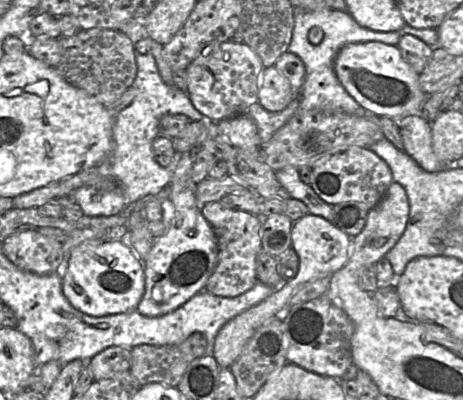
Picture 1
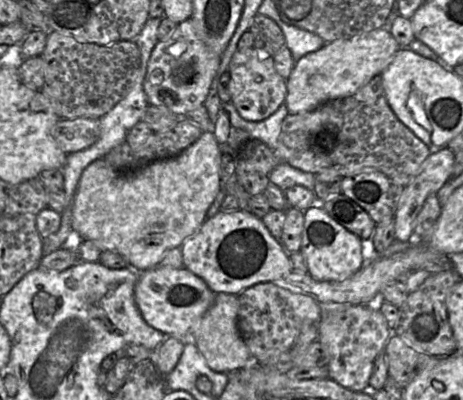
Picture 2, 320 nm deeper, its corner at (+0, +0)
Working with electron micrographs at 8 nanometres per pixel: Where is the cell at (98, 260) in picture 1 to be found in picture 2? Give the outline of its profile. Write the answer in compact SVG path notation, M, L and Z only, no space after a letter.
M154 267L146 271L142 271L139 274L139 278L134 289L135 303L148 325L159 330L166 336L173 336L179 339L183 344L191 343L194 345L194 330L202 317L212 306L215 296L216 294L209 289L201 278L184 267Z

